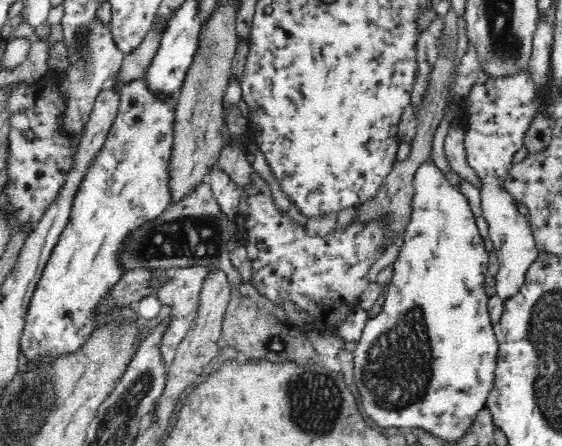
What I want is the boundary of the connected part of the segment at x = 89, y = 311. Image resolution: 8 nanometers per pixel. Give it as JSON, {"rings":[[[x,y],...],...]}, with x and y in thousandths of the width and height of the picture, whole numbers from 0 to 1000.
{"rings":[[[256,173],[217,188],[212,247],[208,247],[205,269],[198,278],[198,291],[194,291],[194,300],[189,305],[183,332],[176,336],[173,350],[165,357],[160,379],[155,383],[144,417],[141,417],[141,426],[128,457],[119,507],[114,509],[105,540],[91,565],[91,576],[85,581],[84,594],[77,601],[75,614],[64,632],[64,646],[53,673],[52,693],[44,704],[43,735],[36,758],[36,789],[50,805],[52,814],[62,807],[62,803],[69,803],[71,796],[89,796],[89,803],[98,803],[98,794],[105,796],[114,787],[130,787],[149,767],[149,760],[162,749],[164,735],[169,733],[169,722],[180,720],[165,711],[165,693],[176,684],[185,661],[199,646],[198,641],[212,628],[212,619],[222,614],[222,608],[214,605],[214,596],[208,596],[206,585],[208,561],[214,561],[215,545],[221,543],[221,531],[228,529],[228,518],[240,518],[256,491],[279,489],[306,453],[302,428],[302,359],[306,357],[304,348],[310,321],[313,229],[315,217],[310,215],[308,204],[304,211],[295,211],[295,204],[269,202],[265,182]]]}

